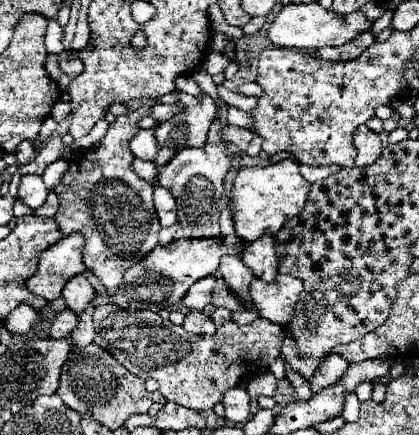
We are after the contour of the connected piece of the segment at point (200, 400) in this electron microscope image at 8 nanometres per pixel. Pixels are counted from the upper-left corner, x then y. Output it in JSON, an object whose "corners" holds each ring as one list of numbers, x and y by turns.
{"corners":[[99,304,95,306,95,344,105,348,109,354,113,354,131,374,143,378,143,380,157,380,159,392,181,406,189,406,193,410,207,410,213,408,217,402,223,400,225,392,241,382,247,382,255,378,257,374,263,374,269,370,269,366,279,358,281,354,281,342,283,342,283,328,265,322,265,318,257,318,251,324,235,324,233,320,225,322,217,328,211,336,195,334,187,338,187,332,183,326,177,326,169,320,161,320,159,314,149,310,125,310,113,304]]}

